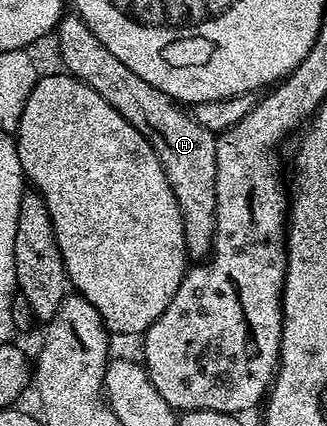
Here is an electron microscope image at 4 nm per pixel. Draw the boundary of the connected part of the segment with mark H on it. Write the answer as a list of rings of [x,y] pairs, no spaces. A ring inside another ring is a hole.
[[[63,16],[58,23],[57,37],[58,53],[66,64],[63,65],[65,72],[92,87],[92,91],[96,91],[104,103],[120,111],[120,115],[124,115],[124,119],[128,119],[128,123],[132,123],[132,127],[136,127],[136,131],[148,139],[152,151],[156,151],[156,159],[160,159],[160,167],[164,167],[168,187],[172,187],[172,195],[176,195],[176,207],[180,207],[187,258],[194,263],[209,258],[216,231],[215,134],[200,127],[193,112],[164,95],[164,91],[152,87],[152,83],[144,83],[140,75],[128,71],[128,67],[124,67],[124,63],[120,63],[120,59],[116,59],[116,55],[112,55],[112,51],[108,51],[100,39],[96,39],[81,17]]]

